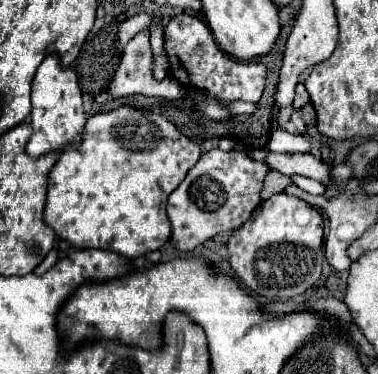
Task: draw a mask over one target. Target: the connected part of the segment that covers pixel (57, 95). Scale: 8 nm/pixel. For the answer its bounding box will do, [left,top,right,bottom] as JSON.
[26,56,86,158]

